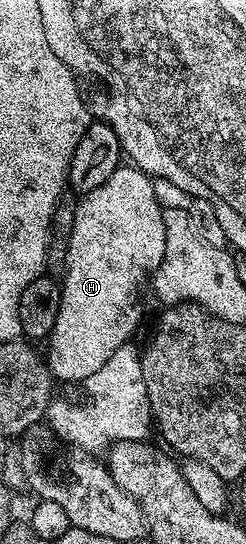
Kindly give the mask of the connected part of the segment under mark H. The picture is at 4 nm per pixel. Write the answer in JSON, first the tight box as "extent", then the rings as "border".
{"extent":[46,165,165,385],"border":[[[120,165],[105,181],[75,205],[71,244],[67,250],[67,273],[62,276],[61,313],[46,340],[47,368],[56,380],[83,385],[117,349],[132,342],[131,334],[139,327],[139,290],[143,278],[150,276],[165,257],[165,221],[163,207],[157,201],[155,179],[134,165]]]}

